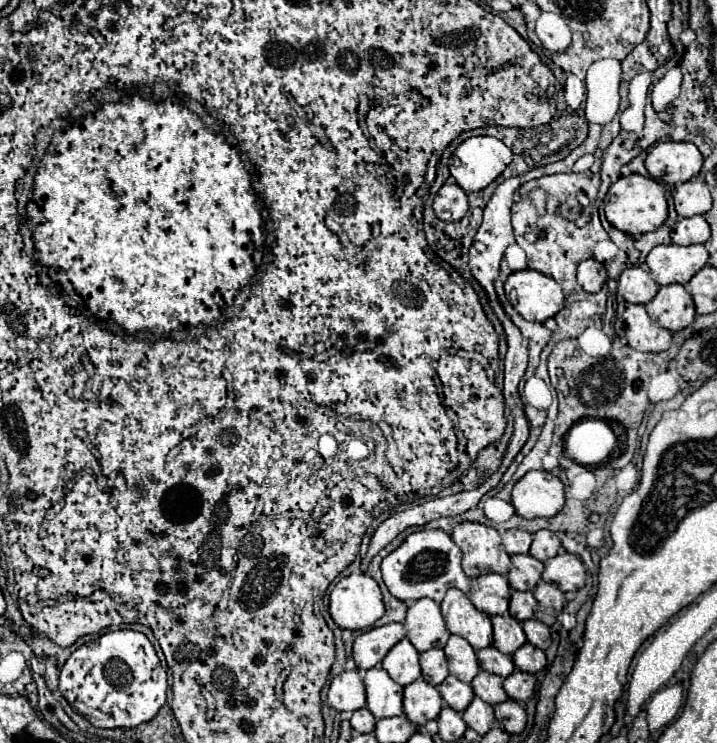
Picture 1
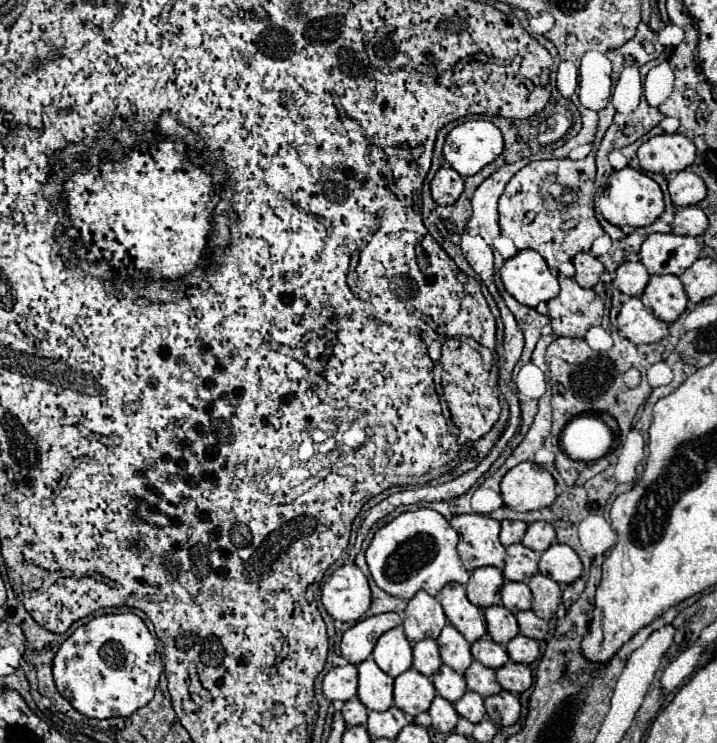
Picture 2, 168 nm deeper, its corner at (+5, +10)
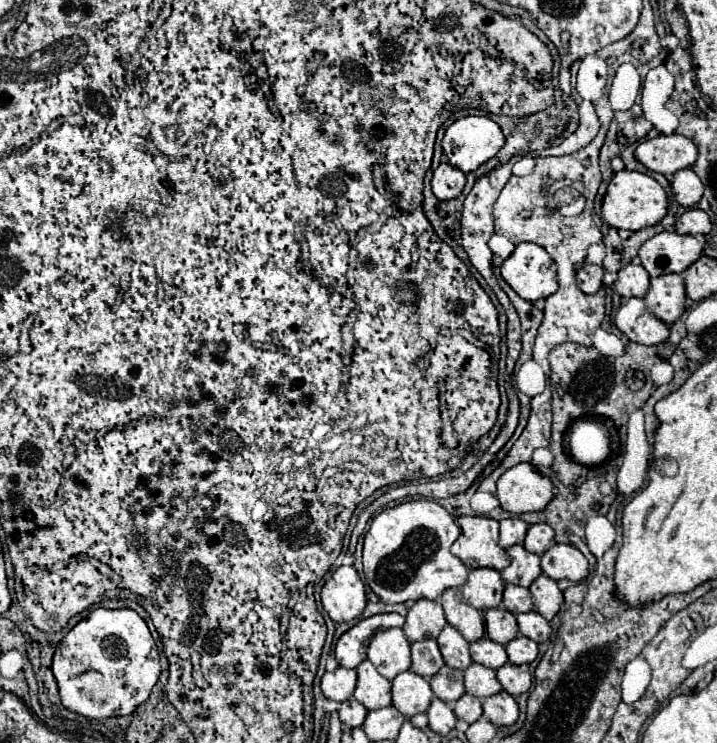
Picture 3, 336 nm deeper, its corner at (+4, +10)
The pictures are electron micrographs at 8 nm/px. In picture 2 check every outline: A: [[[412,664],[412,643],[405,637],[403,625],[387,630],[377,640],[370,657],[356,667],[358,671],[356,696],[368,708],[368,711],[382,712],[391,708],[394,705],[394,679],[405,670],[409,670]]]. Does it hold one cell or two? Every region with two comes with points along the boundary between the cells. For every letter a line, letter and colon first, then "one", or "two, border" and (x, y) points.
A: two, border (370, 657), (386, 673), (394, 678)

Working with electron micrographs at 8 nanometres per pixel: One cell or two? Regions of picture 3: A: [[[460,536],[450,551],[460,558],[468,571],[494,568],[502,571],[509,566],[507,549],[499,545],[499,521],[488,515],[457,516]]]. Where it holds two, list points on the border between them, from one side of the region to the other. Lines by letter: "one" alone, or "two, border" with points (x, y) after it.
A: one

